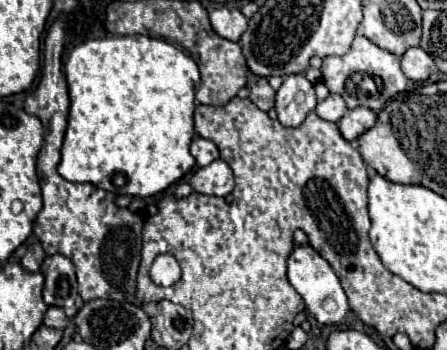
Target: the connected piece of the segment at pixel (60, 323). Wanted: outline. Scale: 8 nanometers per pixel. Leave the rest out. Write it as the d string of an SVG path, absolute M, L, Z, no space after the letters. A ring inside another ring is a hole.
M48 307L46 315L44 315L44 325L54 327L54 329L64 329L68 325L68 317L64 315L64 309Z

